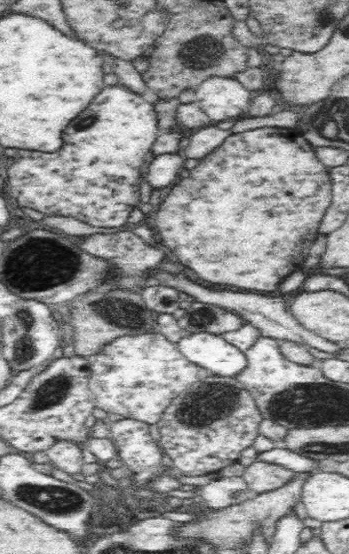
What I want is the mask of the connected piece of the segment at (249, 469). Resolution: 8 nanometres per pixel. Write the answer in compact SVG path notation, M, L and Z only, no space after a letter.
M257 461L247 466L242 475L249 489L255 495L273 491L285 485L291 477L295 477L294 471L278 465Z

